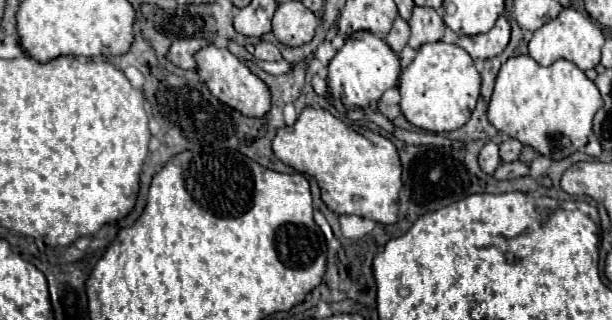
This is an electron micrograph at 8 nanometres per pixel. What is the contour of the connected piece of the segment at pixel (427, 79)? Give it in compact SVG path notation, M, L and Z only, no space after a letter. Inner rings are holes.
M431 42L423 44L417 50L411 66L401 74L399 92L401 92L401 112L417 128L429 132L451 132L461 128L479 98L481 76L471 60L471 56L457 44Z

